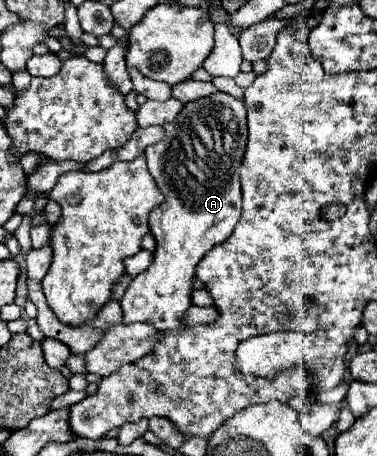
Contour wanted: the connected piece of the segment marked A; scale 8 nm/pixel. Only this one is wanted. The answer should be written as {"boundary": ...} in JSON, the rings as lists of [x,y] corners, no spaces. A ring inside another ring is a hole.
{"boundary":[[[215,92],[187,102],[163,130],[163,140],[145,148],[149,174],[165,194],[165,202],[149,214],[149,232],[155,238],[153,262],[131,280],[119,300],[125,324],[147,322],[161,332],[183,328],[181,318],[191,306],[195,266],[215,244],[229,238],[241,216],[237,168],[247,144],[245,104],[225,92]]]}

